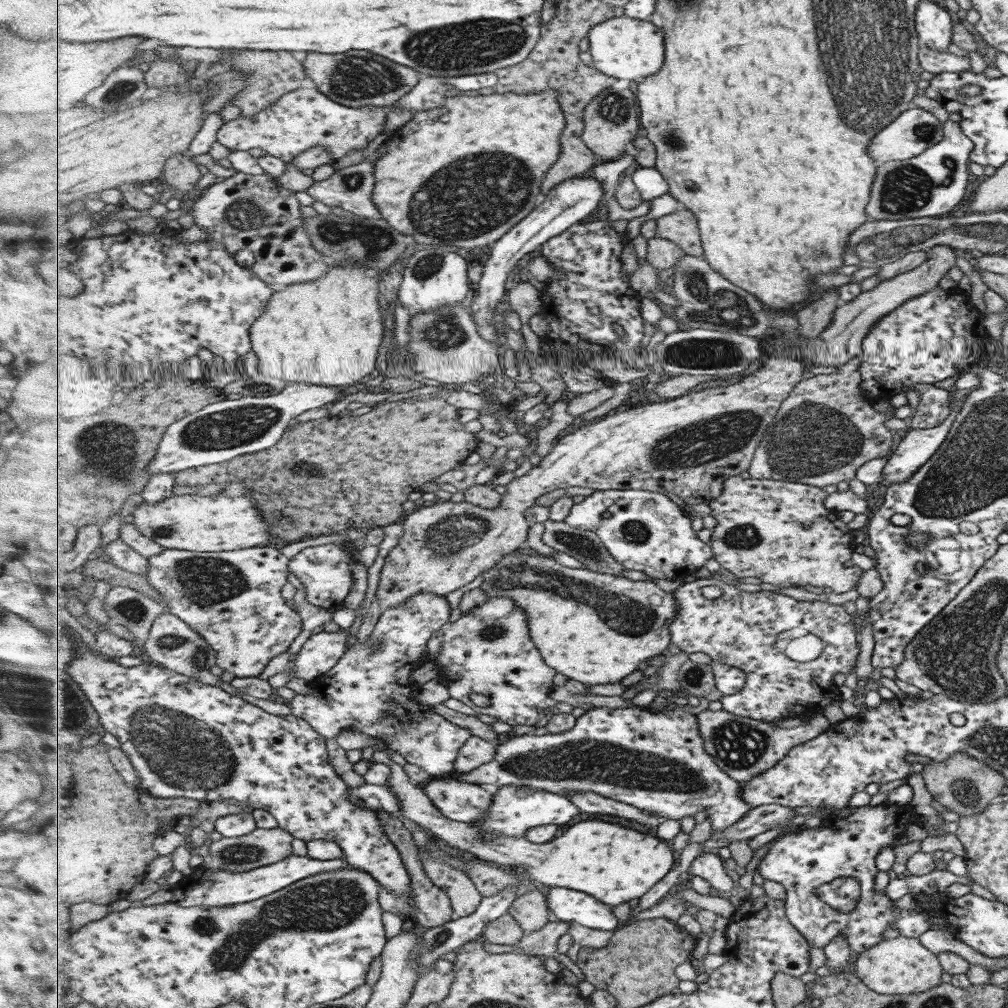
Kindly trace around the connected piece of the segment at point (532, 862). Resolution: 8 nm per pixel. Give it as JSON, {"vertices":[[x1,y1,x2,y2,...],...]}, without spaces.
{"vertices":[[377,750,372,760,391,765,392,775,386,785,390,786,401,800,401,810,398,814,428,830,441,843,446,843,466,854,476,855,497,866,522,868,530,873,534,882,538,881,550,888,559,886,580,890,599,898,601,902,619,906,623,902,647,894,651,888,662,882,677,864,675,854,667,841,663,842,651,834,637,832,633,828,625,828,621,824,603,820,579,822,571,826,563,836,551,840,549,844,534,844,526,837,513,838,503,835,487,841,483,831,476,825,456,822,443,815,424,789,417,787,417,782,407,774,405,766,399,766,389,758,387,750]]}

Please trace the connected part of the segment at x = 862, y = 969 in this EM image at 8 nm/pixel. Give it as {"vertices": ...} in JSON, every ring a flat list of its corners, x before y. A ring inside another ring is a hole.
{"vertices":[[899,935,889,940,881,940,877,946,867,952,857,953,857,958,851,966,858,979,877,994,917,994,941,982,939,976,942,970,937,955,921,946,917,939]]}

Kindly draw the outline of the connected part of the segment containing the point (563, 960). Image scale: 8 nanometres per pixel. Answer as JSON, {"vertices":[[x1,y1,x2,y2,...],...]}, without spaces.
{"vertices":[[557,920,548,922,541,930,528,931,521,939,521,943,515,946,515,952,533,957,552,957,570,970,578,982,581,982,585,980,585,976,578,965,566,955,559,953,559,940,568,933,570,925,570,922]]}

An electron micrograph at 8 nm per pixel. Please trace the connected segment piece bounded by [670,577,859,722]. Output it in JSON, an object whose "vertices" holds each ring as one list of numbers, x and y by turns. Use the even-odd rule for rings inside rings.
{"vertices":[[712,577,685,582,673,594,678,602,678,614,670,627,673,643,681,651,689,654,704,652,717,662,729,663,745,672,744,689,734,695,725,695,721,700,727,711,739,716,771,722,775,718,815,715,815,710,819,712,823,704,837,698,837,688,831,684,831,676,837,672,844,675,849,672,859,654,853,619,845,613,843,606,799,602,775,591,751,593],[711,585,720,587,722,595,708,600,703,597,703,588],[803,624,807,624,807,630,823,644,819,656,810,663,797,662,777,650,779,634]]}

